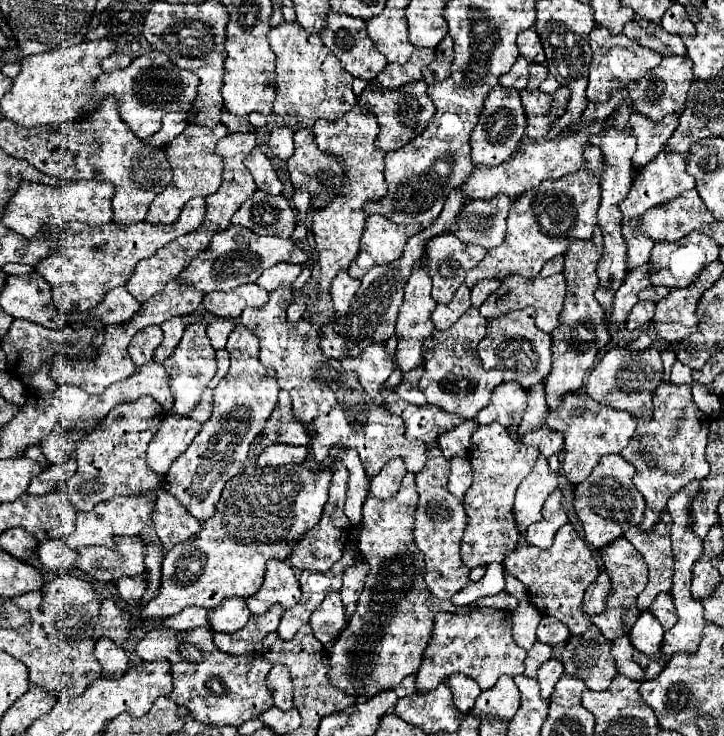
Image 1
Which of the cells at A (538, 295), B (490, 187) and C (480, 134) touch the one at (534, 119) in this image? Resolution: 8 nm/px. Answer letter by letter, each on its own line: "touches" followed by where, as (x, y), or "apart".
A: apart
B: touches (534, 138)
C: touches (524, 113)

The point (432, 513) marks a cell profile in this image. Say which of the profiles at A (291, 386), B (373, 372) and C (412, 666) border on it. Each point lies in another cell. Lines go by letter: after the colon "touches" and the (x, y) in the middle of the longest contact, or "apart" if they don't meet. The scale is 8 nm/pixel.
A: touches (425, 461)
B: apart
C: touches (418, 548)

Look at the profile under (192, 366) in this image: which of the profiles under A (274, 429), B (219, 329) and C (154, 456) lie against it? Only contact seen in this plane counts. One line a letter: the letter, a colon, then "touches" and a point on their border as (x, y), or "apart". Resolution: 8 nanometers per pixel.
A: apart
B: touches (209, 337)
C: touches (178, 414)

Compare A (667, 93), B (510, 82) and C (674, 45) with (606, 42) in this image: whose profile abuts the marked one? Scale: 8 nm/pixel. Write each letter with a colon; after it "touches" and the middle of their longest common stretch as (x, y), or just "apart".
A: touches (645, 73)
B: apart
C: touches (642, 44)

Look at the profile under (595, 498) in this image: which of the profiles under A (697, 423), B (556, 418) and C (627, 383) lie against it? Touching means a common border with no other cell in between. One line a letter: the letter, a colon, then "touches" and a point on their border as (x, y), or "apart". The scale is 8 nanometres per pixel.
A: touches (635, 485)
B: touches (595, 465)
C: apart

